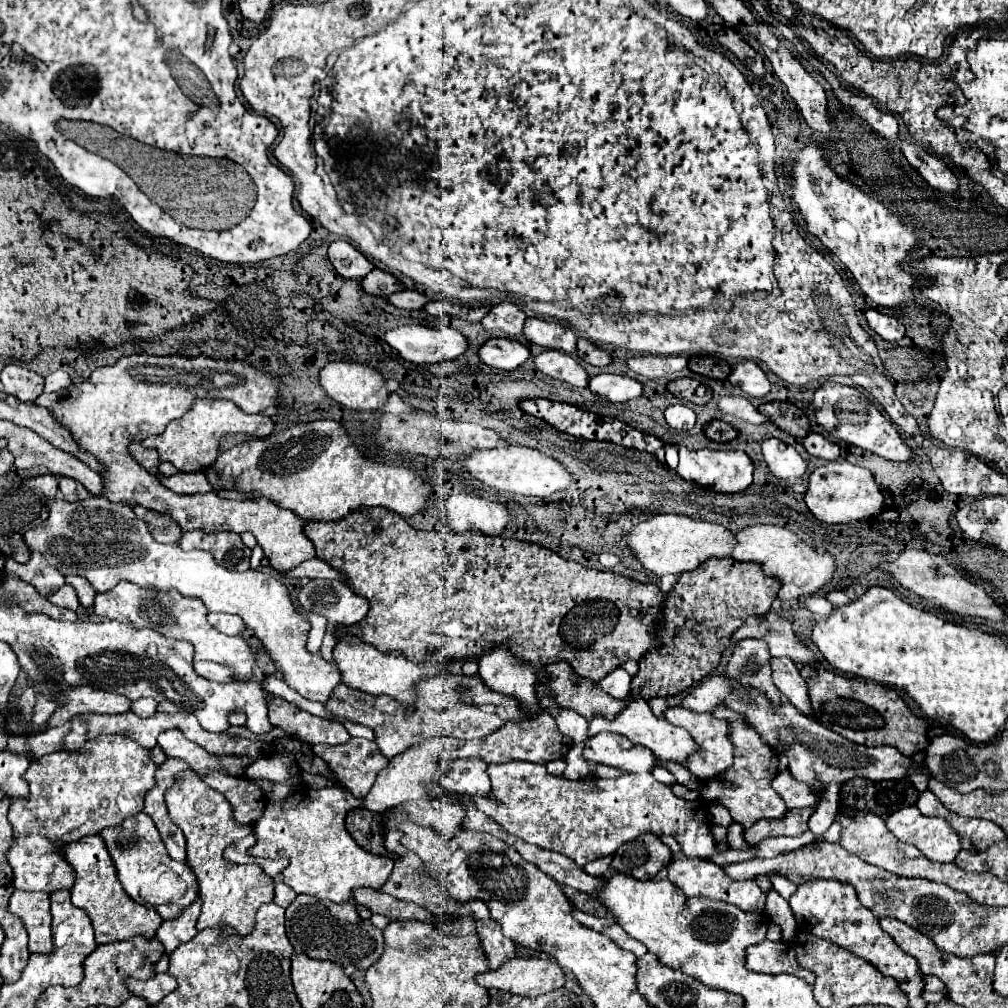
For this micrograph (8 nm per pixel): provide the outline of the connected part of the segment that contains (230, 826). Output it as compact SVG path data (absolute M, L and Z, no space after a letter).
M181 771L165 793L165 805L171 821L175 821L187 839L187 865L193 869L203 897L197 929L229 925L239 935L247 935L255 927L255 913L261 903L273 901L275 881L263 873L259 865L235 865L223 859L223 851L237 839L247 837L253 825L239 825L233 819L231 803L211 789L195 771Z

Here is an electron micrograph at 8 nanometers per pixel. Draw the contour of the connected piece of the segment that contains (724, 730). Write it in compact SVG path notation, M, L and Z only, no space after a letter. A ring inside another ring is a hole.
M669 707L665 711L665 719L677 727L683 727L691 733L691 737L699 743L701 751L699 755L691 755L691 759L687 761L687 769L699 777L699 779L707 779L713 777L715 773L725 771L731 761L733 761L733 743L731 743L731 735L729 735L729 723L725 719L715 719L711 713L695 713L695 711L687 711L685 707Z

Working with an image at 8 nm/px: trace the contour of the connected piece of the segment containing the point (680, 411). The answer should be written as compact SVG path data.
M679 403L679 405L671 405L665 409L665 419L673 429L687 431L697 423L697 413L689 405Z

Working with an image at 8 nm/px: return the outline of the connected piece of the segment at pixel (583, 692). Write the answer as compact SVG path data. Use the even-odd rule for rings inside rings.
M567 661L549 663L543 667L543 671L551 673L551 695L555 695L555 703L583 715L587 721L591 721L595 715L615 719L627 705L621 699L603 693L599 687L595 687L595 681L575 675Z

